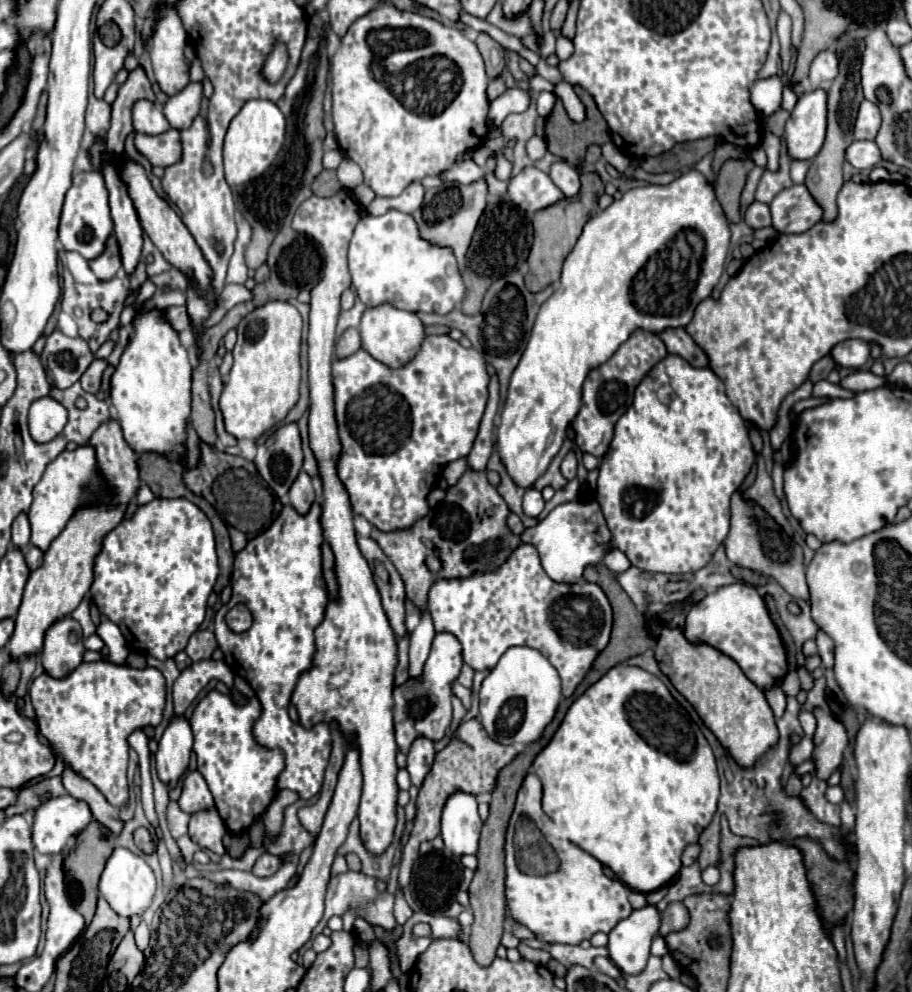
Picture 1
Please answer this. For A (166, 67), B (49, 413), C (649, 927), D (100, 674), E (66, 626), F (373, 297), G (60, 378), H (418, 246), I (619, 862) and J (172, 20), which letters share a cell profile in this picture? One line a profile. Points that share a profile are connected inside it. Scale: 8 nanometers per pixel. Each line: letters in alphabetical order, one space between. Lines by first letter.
A J
B
C
D
E
F H
G
I

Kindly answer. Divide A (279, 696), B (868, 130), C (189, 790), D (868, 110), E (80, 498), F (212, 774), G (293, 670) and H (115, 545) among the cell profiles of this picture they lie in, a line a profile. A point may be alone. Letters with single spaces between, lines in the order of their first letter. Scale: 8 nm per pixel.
A G
B D
C
E
F
H

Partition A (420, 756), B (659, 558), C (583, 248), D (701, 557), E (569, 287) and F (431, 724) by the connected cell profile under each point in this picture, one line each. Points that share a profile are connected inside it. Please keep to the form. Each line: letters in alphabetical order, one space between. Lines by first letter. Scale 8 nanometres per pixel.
A
B D
C E
F

